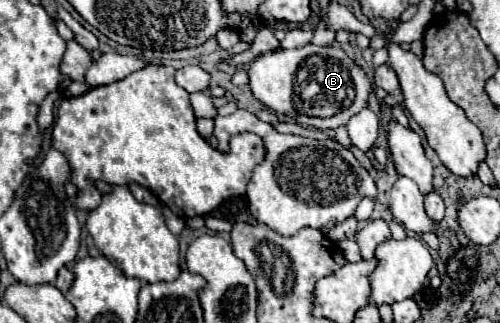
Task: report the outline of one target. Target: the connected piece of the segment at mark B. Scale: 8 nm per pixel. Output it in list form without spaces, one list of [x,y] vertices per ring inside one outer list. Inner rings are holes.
[[[312,43],[298,49],[260,55],[250,63],[248,75],[250,91],[264,107],[320,131],[346,125],[352,115],[366,107],[368,93],[372,91],[366,73],[340,47],[318,47]],[[300,75],[310,75],[310,83]],[[328,103],[336,107],[334,115],[324,111]]]

